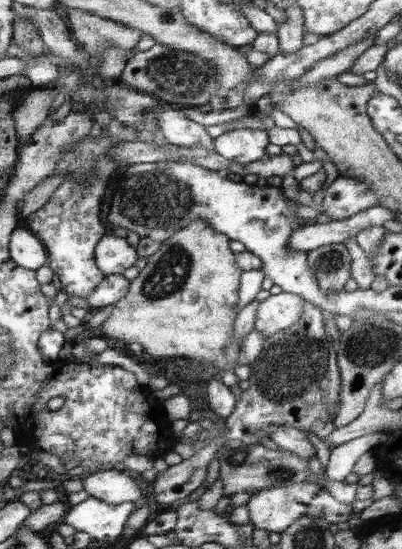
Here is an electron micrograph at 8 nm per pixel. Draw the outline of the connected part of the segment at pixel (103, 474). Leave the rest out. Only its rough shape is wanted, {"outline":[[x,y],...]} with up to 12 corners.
{"outline":[[98,470],[83,480],[89,497],[140,504],[138,477]]}

